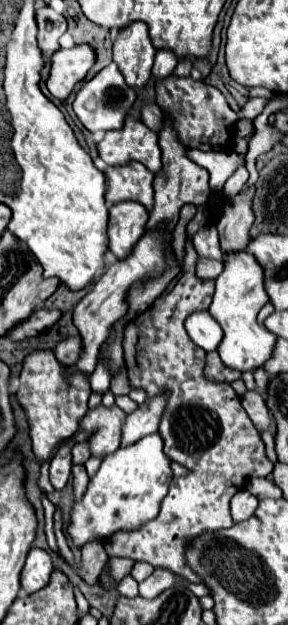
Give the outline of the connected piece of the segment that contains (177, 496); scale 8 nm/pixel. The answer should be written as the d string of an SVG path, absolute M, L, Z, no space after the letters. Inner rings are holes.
M187 240L182 278L170 294L156 300L144 314L130 320L124 330L124 358L130 384L144 388L148 396L158 394L162 388L170 390L158 432L164 438L166 454L174 462L190 468L192 474L172 480L172 486L160 504L160 512L152 522L146 522L138 530L114 532L104 542L110 556L164 566L190 582L200 582L200 578L196 578L184 562L184 540L204 530L232 526L228 506L230 498L244 488L252 476L268 476L272 472L272 462L266 458L264 442L244 412L240 396L230 384L206 378L206 352L190 340L184 328L184 320L190 312L206 310L212 302L212 280L196 276L197 259L192 241Z

